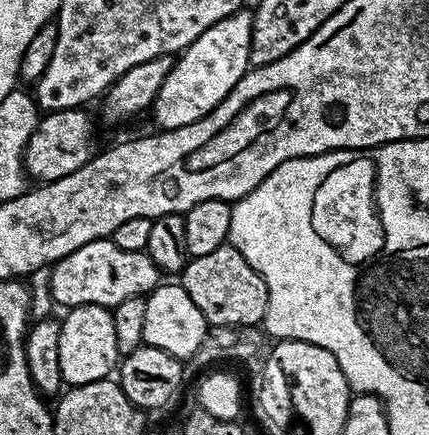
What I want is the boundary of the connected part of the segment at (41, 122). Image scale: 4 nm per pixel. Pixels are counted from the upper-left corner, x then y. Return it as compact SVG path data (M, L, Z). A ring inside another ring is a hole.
M69 107L59 111L47 111L38 120L38 128L28 137L26 146L26 173L39 184L60 181L68 173L76 173L96 154L94 147L94 123L82 107Z

